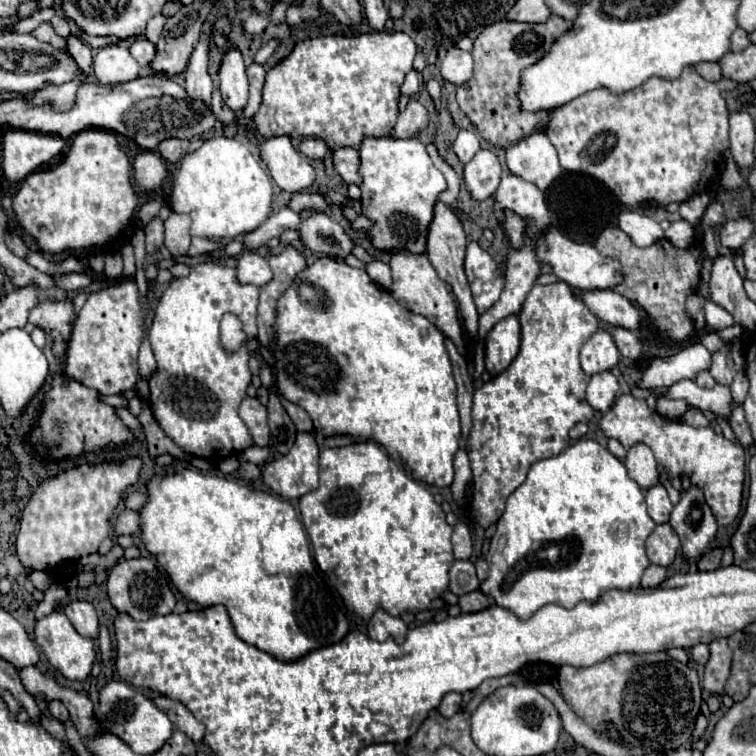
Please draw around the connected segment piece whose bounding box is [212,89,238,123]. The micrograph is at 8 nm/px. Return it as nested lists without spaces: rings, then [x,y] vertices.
[[[216,89],[214,95],[212,95],[212,113],[222,121],[222,123],[234,123],[238,119],[238,115],[222,101],[222,95],[220,91]]]

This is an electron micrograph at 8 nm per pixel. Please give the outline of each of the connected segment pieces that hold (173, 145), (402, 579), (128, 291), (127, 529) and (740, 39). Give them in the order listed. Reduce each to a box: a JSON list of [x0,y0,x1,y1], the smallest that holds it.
[[158,139,184,163],[300,441,454,619],[66,279,150,395],[114,509,140,535],[730,29,750,51]]

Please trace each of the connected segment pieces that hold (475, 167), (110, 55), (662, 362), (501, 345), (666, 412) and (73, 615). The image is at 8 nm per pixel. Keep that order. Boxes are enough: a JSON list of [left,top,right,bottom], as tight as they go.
[[464,149,502,201],[94,43,138,85],[640,343,710,389],[484,315,520,375],[656,397,688,419],[64,599,98,639]]

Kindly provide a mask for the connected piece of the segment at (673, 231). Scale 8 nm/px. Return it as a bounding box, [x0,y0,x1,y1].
[666,221,694,247]

